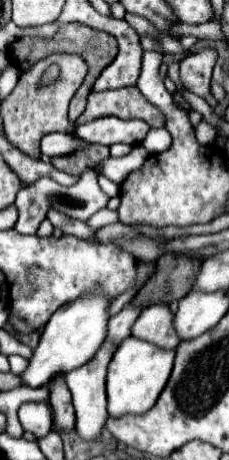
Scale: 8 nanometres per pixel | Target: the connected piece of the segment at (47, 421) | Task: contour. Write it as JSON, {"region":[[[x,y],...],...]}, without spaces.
{"region":[[[27,402],[19,406],[19,422],[23,430],[35,434],[35,438],[45,438],[51,432],[51,410],[45,402]]]}

